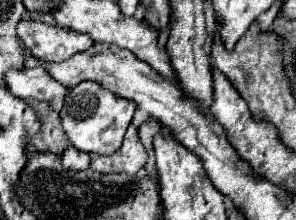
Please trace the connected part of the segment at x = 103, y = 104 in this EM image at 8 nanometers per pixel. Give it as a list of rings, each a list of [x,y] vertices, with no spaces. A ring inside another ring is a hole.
[[[83,82],[67,92],[65,106],[59,114],[63,130],[77,150],[89,154],[113,154],[123,142],[133,112],[135,104],[131,100],[115,96],[113,92],[101,88],[97,82]]]

